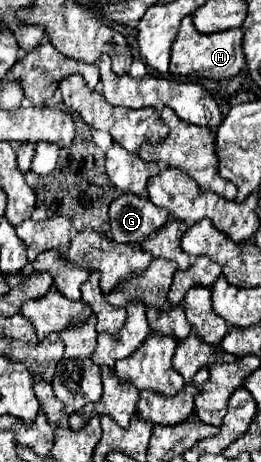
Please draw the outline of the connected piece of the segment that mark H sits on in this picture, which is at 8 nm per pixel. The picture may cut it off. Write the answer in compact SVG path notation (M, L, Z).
M189 16L181 20L179 34L171 46L171 66L169 72L173 76L193 76L203 74L213 80L227 80L241 72L245 66L245 54L241 52L241 28L233 28L229 32L217 32L213 36L201 36L193 24L189 24Z

